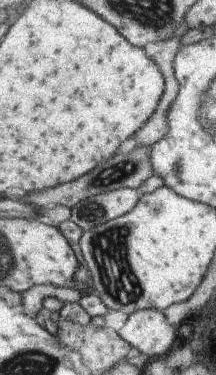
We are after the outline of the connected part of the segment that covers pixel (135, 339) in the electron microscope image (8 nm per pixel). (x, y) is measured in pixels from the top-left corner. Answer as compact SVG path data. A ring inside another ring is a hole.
M155 309L131 313L117 332L126 343L136 347L140 353L149 355L150 359L164 357L176 335L176 329L166 323L163 311Z

